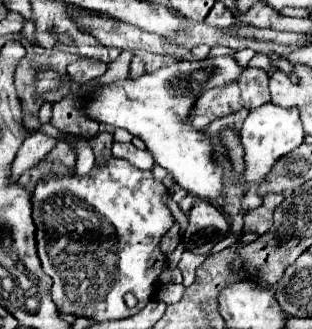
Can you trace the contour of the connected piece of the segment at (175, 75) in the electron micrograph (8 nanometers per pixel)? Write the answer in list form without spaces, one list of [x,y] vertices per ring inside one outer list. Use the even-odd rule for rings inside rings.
[[[233,55],[209,57],[203,61],[177,61],[153,73],[145,73],[135,81],[125,79],[97,89],[89,97],[85,111],[99,123],[123,127],[129,133],[141,137],[153,159],[173,175],[177,185],[181,185],[187,193],[219,203],[223,197],[223,171],[211,161],[213,149],[209,143],[209,135],[197,129],[189,129],[183,121],[187,117],[187,109],[201,93],[205,93],[205,89],[225,83],[237,83],[243,71],[245,69],[235,61]],[[119,103],[133,103],[133,109],[119,107]]]

